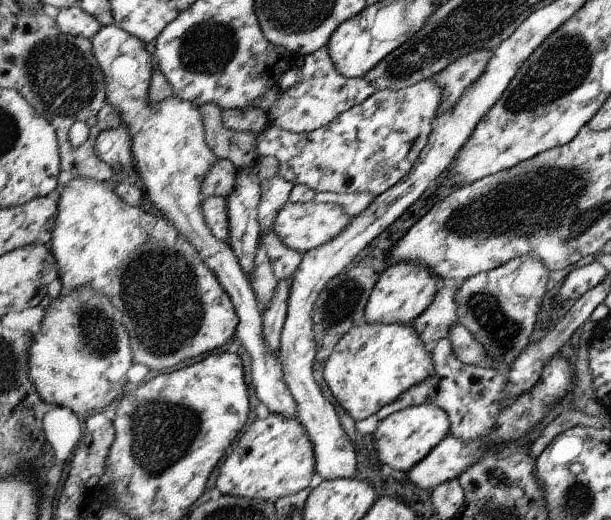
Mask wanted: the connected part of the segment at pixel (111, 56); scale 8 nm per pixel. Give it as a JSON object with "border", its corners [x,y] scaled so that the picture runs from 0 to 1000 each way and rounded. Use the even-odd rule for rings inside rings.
{"border":[[[180,48],[169,52],[160,69],[152,73],[152,87],[157,108],[164,117],[167,135],[175,150],[175,196],[188,204],[200,221],[201,238],[213,252],[218,269],[219,308],[224,331],[236,346],[236,362],[242,373],[244,396],[265,415],[275,421],[291,442],[291,448],[303,454],[314,473],[326,483],[331,500],[357,531],[365,556],[378,567],[380,581],[385,583],[391,602],[393,623],[388,646],[396,654],[396,663],[409,681],[409,712],[412,712],[412,742],[416,758],[435,785],[450,798],[466,800],[470,806],[486,804],[483,765],[463,725],[463,702],[453,687],[448,687],[439,673],[430,648],[430,604],[417,575],[406,531],[399,527],[398,513],[378,479],[375,465],[363,465],[347,450],[345,438],[332,413],[329,392],[329,360],[345,331],[349,317],[357,308],[337,271],[337,246],[332,221],[324,200],[308,196],[288,183],[280,183],[260,196],[245,192],[245,169],[249,169],[249,146],[255,133],[255,121],[249,100],[242,96],[242,83],[236,81],[223,67],[213,65],[201,52]]]}

